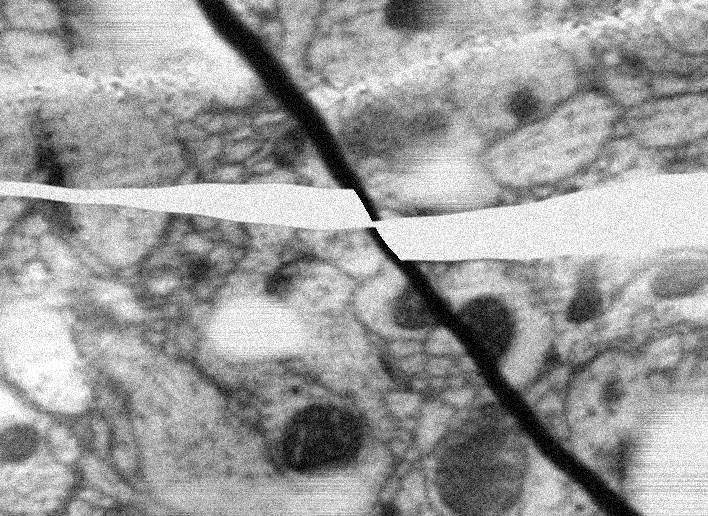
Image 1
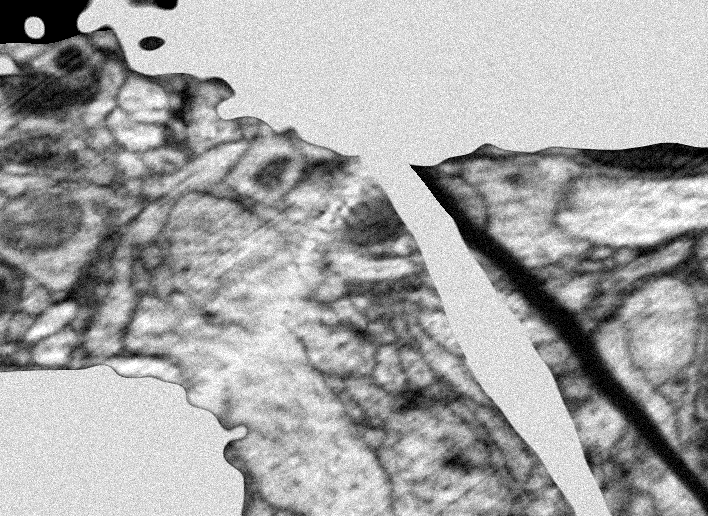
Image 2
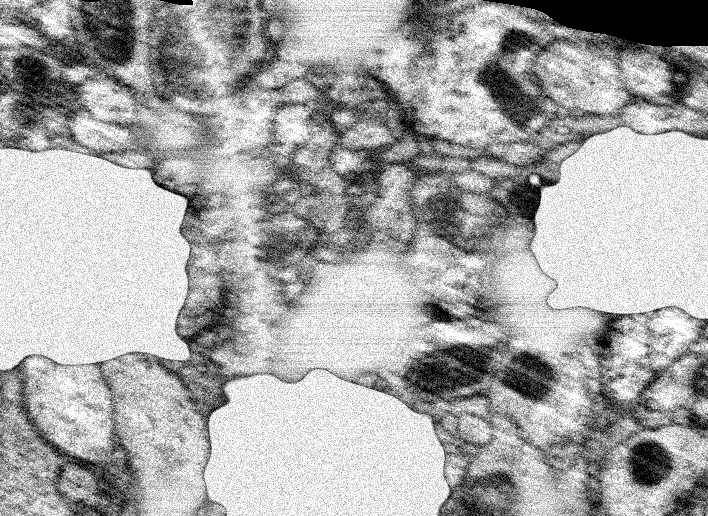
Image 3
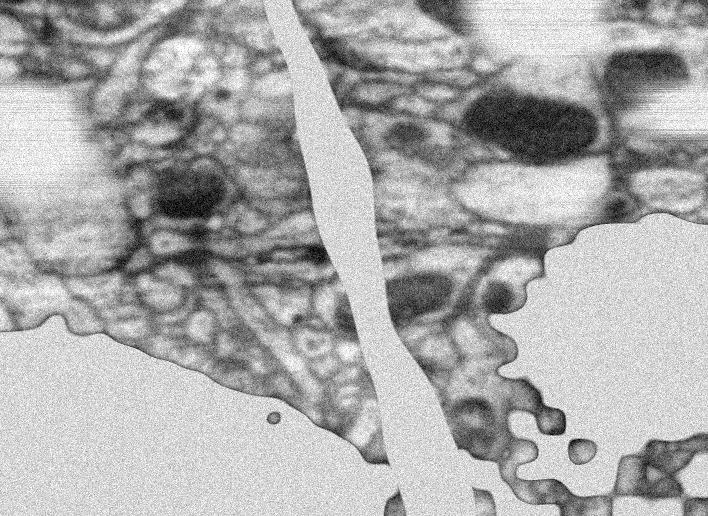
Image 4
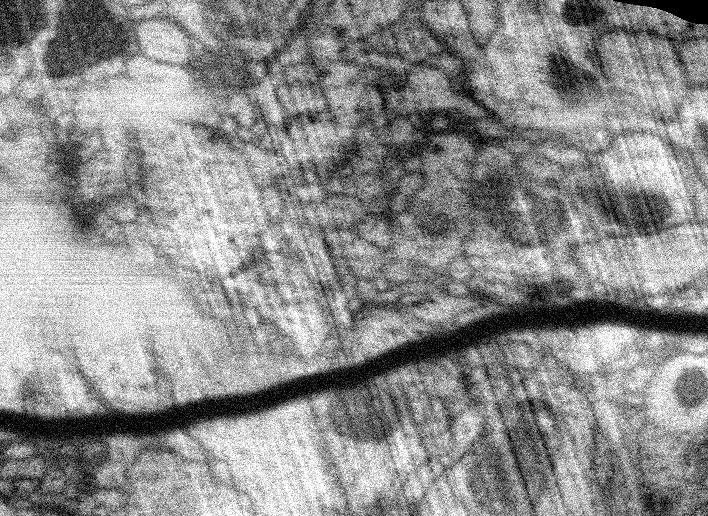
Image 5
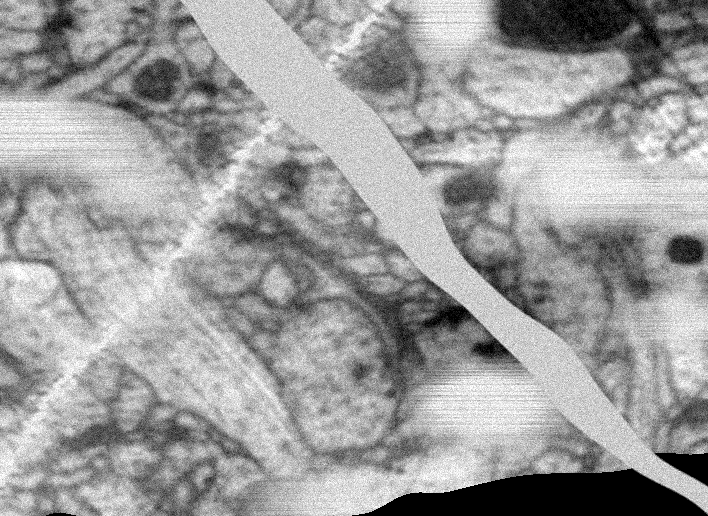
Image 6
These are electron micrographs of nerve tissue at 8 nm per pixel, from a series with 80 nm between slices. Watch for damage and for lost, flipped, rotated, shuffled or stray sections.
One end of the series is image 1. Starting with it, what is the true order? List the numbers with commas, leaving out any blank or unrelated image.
1, 5, 3, 4, 2, 6

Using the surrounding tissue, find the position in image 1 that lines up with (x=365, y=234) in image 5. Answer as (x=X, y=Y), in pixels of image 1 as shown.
(x=286, y=156)

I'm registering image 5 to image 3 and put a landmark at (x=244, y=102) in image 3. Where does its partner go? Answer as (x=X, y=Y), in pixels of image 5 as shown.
(x=301, y=64)

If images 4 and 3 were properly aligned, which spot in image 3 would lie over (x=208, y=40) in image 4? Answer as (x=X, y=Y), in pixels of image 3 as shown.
(x=296, y=91)

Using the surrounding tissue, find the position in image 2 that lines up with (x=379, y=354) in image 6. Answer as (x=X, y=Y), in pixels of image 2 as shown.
(x=485, y=457)

